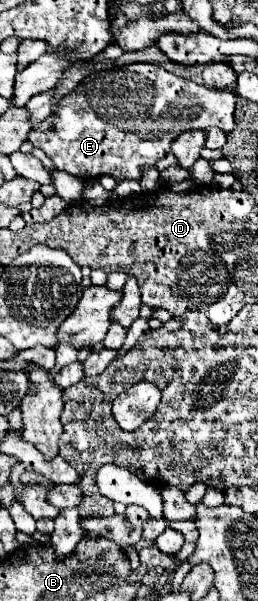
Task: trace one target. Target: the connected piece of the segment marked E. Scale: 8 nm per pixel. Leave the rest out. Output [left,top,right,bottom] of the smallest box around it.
[28,64,236,182]

